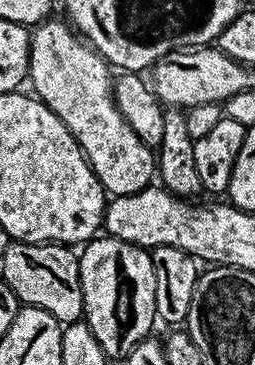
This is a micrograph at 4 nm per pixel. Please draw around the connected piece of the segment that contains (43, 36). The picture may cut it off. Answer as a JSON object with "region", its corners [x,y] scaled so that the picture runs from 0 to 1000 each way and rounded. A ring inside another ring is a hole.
{"region":[[[212,52],[145,68],[118,101],[110,230],[133,238],[129,260],[267,345],[376,488],[435,540],[514,537],[592,512],[612,482],[612,427],[455,290],[435,178],[255,52]]]}

